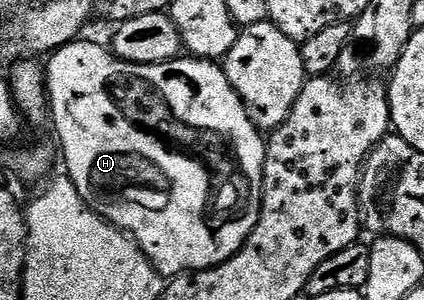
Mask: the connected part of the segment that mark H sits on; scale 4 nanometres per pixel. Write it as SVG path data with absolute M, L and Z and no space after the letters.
M85 39L72 41L69 45L54 50L48 61L49 65L46 64L44 70L51 125L53 121L53 129L61 140L61 153L65 156L64 172L69 180L75 183L75 191L79 191L79 195L85 200L85 206L94 210L116 229L128 233L162 278L172 279L195 273L198 269L213 269L224 261L230 261L245 246L245 240L251 235L261 214L261 180L265 178L267 141L262 130L258 129L249 117L235 87L231 87L224 68L216 60L194 59L189 55L154 65L136 65L119 59L106 46L104 49L103 46Z

